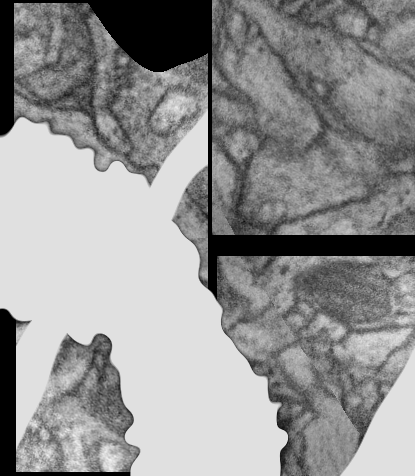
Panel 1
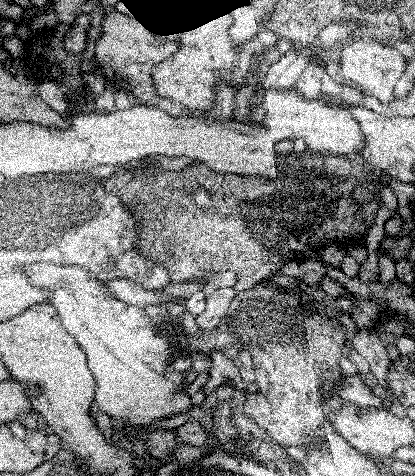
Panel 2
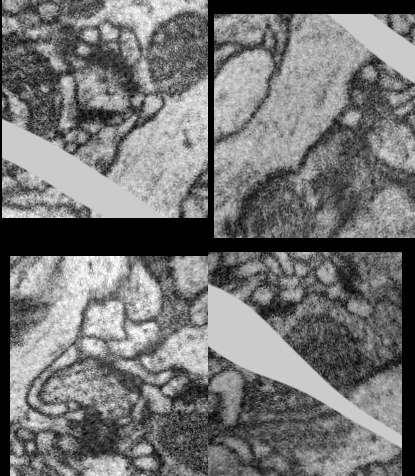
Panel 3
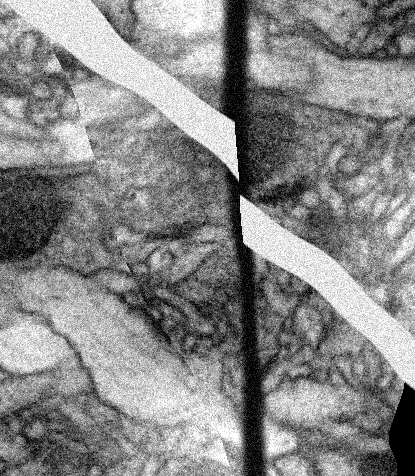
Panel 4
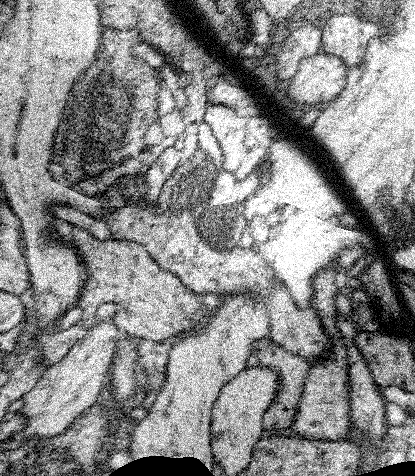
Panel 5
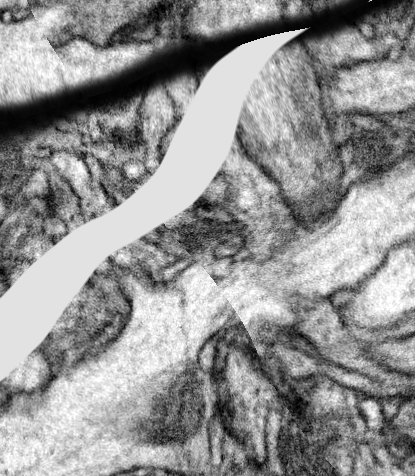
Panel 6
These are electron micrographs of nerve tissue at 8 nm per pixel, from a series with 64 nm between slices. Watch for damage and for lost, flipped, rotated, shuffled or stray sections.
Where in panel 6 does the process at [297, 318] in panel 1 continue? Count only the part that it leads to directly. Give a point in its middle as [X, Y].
[218, 269]

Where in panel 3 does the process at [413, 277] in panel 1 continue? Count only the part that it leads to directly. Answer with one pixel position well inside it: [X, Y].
[265, 296]

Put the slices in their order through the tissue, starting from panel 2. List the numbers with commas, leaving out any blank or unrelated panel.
2, 4, 3, 6, 5, 1

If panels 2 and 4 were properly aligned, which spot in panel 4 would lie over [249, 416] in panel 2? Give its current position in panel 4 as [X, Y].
[234, 380]

